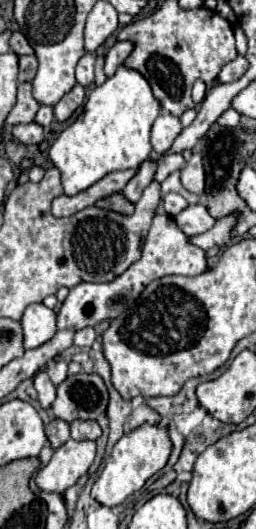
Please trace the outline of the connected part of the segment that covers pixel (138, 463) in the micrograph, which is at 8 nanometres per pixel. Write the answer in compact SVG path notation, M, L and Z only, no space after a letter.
M142 424L140 428L122 436L120 442L116 442L116 446L112 448L112 454L108 456L102 474L98 476L98 480L92 486L92 498L110 508L122 504L124 498L128 498L132 492L140 490L150 476L154 476L158 470L162 470L166 466L170 450L172 450L172 444L170 444L168 432L158 426Z

